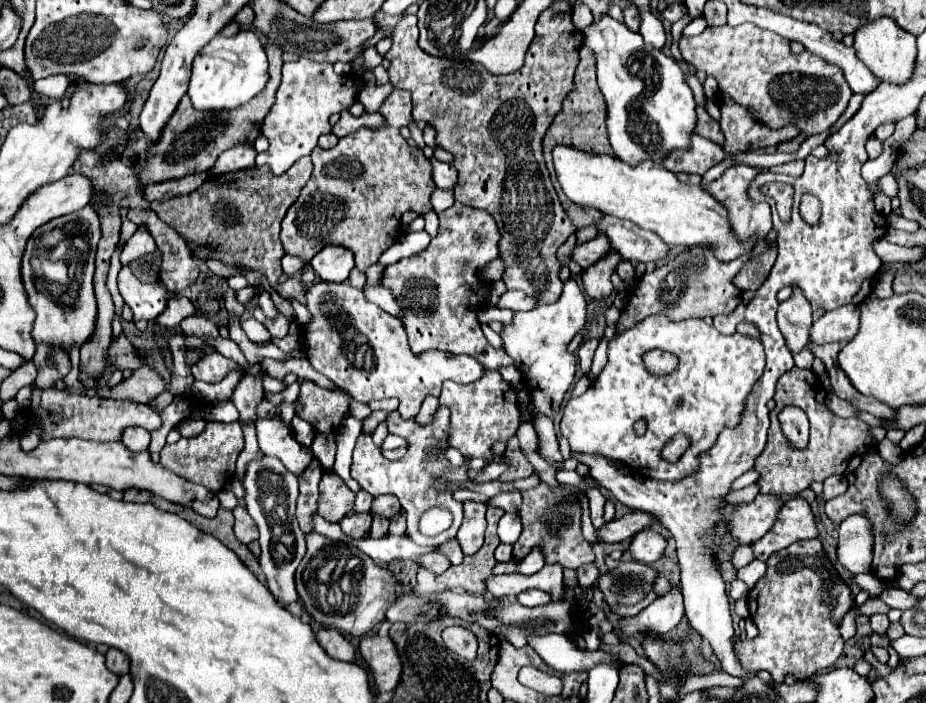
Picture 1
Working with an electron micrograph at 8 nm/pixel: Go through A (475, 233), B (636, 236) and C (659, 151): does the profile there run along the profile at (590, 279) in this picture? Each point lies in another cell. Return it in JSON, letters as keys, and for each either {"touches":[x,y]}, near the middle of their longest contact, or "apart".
{"A":"apart","B":{"touches":[618,252]},"C":"apart"}

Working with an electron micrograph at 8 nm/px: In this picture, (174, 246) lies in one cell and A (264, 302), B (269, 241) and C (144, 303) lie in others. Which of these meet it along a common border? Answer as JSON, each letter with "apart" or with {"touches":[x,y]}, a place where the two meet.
{"A":"apart","B":{"touches":[176,232]},"C":{"touches":[164,285]}}

